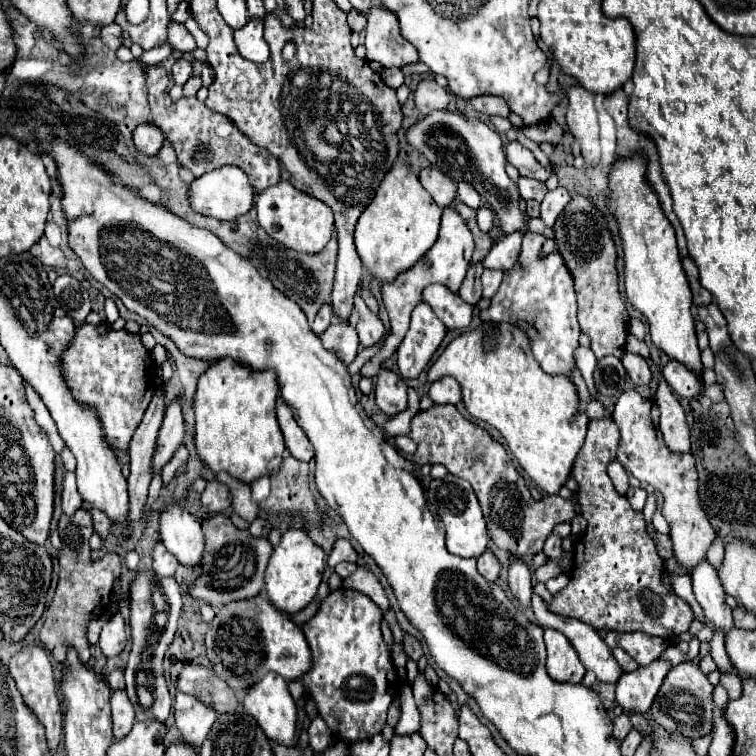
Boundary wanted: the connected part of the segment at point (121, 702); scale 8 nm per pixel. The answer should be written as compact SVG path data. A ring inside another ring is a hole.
M121 690L113 692L111 712L113 712L113 736L115 740L121 740L131 732L131 726L135 722L135 710L127 698L127 692L121 692Z

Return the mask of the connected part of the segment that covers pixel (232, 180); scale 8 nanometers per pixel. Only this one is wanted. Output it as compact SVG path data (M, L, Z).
M223 166L203 174L201 178L191 182L191 206L195 212L217 218L217 220L235 220L251 210L255 198L255 188L249 184L247 174L237 166Z

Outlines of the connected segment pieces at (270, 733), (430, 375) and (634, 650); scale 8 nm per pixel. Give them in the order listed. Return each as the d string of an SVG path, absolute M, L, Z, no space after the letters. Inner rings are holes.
M267 674L259 684L245 690L243 706L259 722L259 726L265 730L265 734L271 742L277 742L287 748L295 746L295 742L297 742L297 706L287 690L287 682L281 676Z
M507 322L487 324L487 332L485 328L463 332L441 352L427 372L427 380L453 376L461 384L467 412L501 432L513 456L545 494L559 494L585 442L589 418L577 414L577 386L567 376L543 372L527 344L525 332Z
M607 632L603 640L609 648L621 646L641 666L647 666L649 662L657 660L661 652L669 646L667 640L643 632Z

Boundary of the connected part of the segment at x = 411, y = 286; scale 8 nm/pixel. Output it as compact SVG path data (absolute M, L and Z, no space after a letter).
M445 208L443 210L443 218L441 218L441 230L439 230L439 238L435 240L435 244L425 252L425 256L411 268L407 268L405 272L401 272L393 282L385 282L381 284L381 296L383 296L383 304L385 304L385 310L389 314L389 322L391 322L391 332L389 336L385 338L385 344L381 346L381 350L369 358L363 368L359 370L361 376L365 378L373 378L383 362L397 352L405 332L407 332L407 322L409 322L409 316L413 312L413 308L417 304L421 304L421 292L425 286L429 284L443 284L447 286L451 292L459 292L459 286L463 282L463 276L465 276L465 270L467 270L467 264L471 262L471 252L473 252L473 236L467 228L467 224L461 220L461 216L455 212L455 208Z

